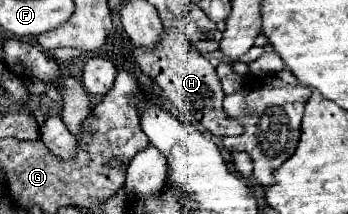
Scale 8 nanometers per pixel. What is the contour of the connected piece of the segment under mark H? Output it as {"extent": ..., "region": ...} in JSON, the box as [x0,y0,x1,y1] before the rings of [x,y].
{"extent":[134,28,244,136],"region":[[[166,28],[164,40],[158,48],[154,50],[134,48],[134,58],[140,64],[142,72],[150,76],[162,88],[164,96],[178,108],[178,112],[196,116],[210,134],[238,136],[244,132],[244,126],[238,120],[228,120],[228,114],[224,114],[224,108],[222,108],[224,92],[214,66],[194,46],[190,46],[182,34]]]}

